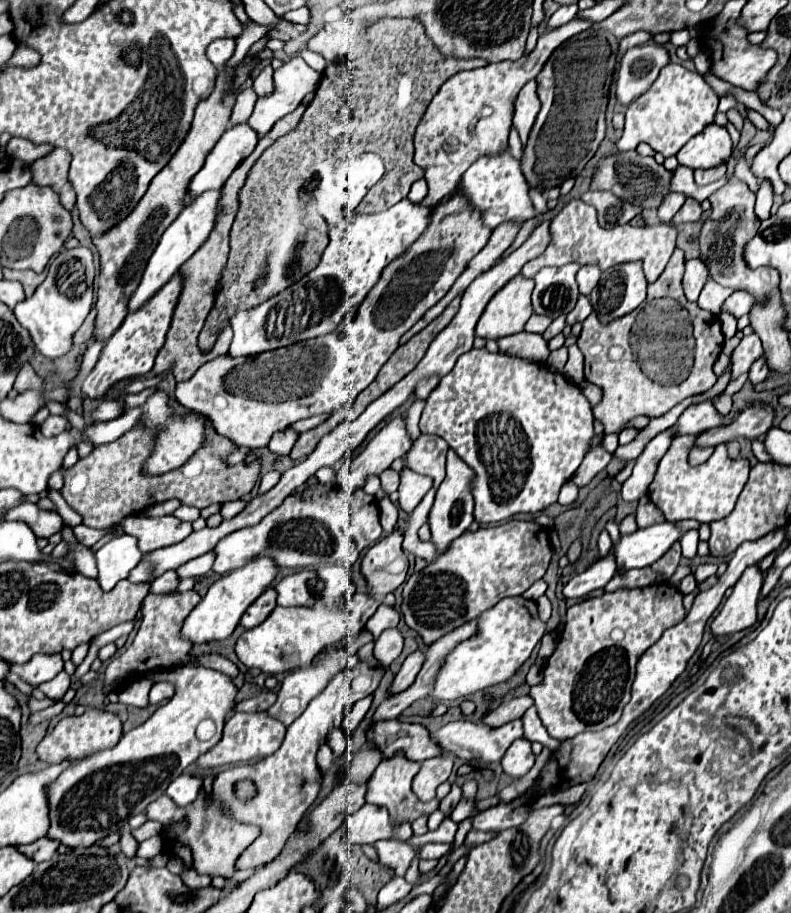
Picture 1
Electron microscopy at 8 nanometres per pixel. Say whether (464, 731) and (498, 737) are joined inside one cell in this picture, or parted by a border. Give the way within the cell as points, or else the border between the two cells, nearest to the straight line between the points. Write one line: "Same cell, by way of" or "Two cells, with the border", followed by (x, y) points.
Same cell, by way of (481, 741)

